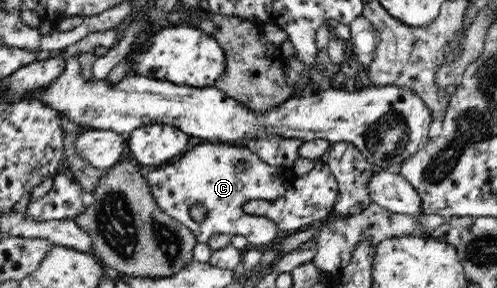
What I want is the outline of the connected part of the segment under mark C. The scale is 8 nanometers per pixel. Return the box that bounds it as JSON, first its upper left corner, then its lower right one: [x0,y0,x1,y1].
[145,141,297,247]

